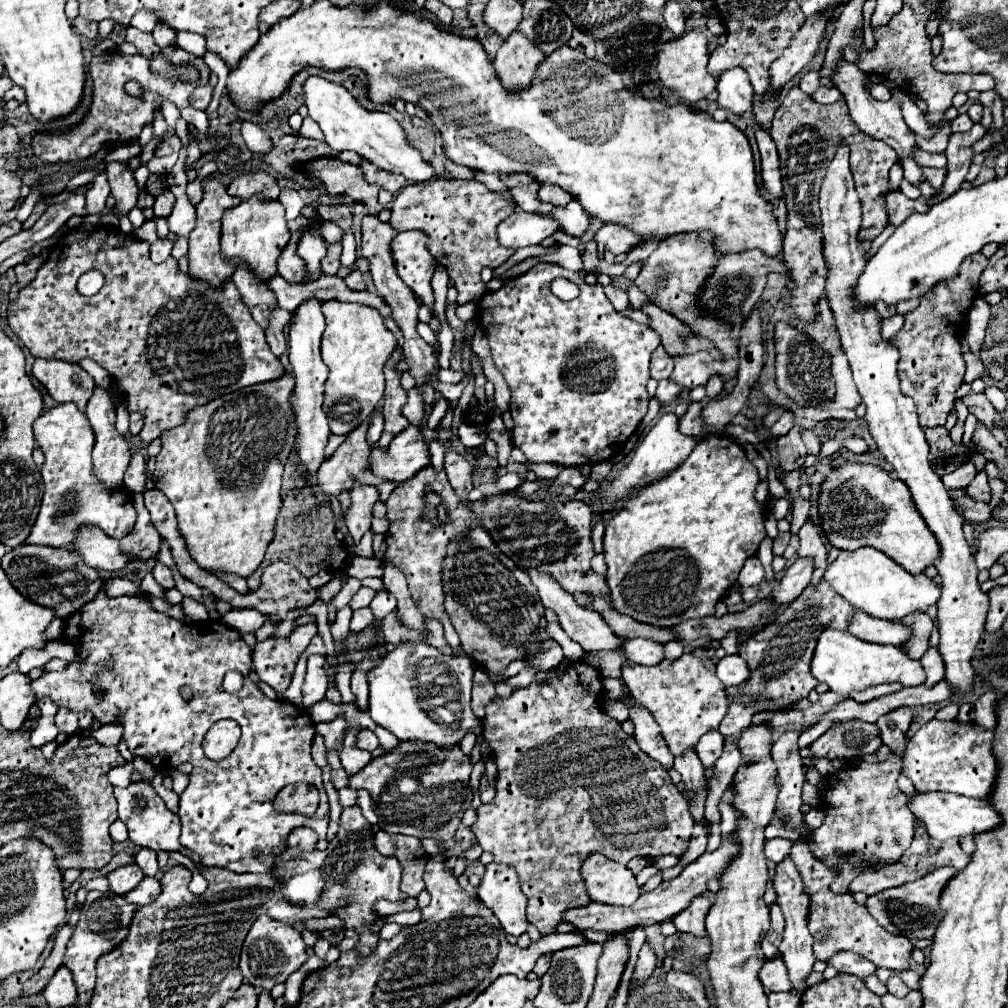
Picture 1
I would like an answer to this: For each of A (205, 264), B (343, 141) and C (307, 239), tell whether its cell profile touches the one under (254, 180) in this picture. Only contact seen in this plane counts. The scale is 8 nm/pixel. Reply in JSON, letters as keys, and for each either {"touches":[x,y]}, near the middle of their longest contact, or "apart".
{"A":{"touches":[234,195]},"B":"apart","C":"apart"}

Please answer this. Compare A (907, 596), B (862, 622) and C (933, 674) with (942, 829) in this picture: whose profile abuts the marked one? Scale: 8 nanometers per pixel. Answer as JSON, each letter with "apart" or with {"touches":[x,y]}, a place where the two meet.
{"A":"apart","B":"apart","C":"apart"}

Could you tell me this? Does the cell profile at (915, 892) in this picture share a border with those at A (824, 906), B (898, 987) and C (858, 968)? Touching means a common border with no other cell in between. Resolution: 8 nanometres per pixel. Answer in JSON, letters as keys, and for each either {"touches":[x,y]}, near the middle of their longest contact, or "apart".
{"A":{"touches":[883,927]},"B":"apart","C":"apart"}

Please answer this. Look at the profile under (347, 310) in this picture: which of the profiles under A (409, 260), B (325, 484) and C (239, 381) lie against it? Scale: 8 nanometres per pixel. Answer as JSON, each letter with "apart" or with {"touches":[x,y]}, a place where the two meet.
{"A":"apart","B":{"touches":[356,427]},"C":"apart"}

